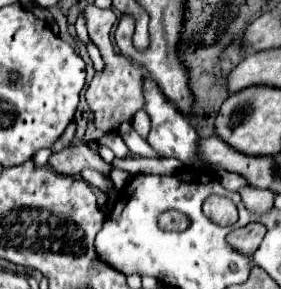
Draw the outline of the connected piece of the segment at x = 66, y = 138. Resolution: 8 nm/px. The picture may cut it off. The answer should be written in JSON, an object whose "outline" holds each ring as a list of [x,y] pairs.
{"outline":[[[70,123],[70,125],[68,125],[68,129],[66,129],[66,131],[60,135],[60,139],[54,143],[54,151],[62,151],[62,149],[66,149],[66,147],[70,145],[70,141],[72,141],[74,133],[76,133],[74,123]]]}

